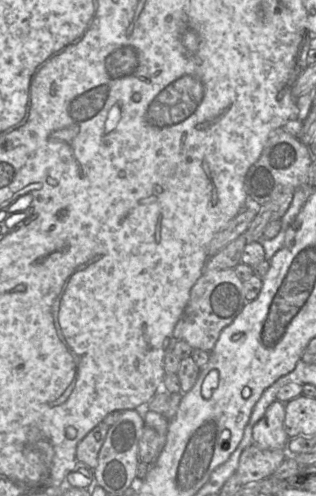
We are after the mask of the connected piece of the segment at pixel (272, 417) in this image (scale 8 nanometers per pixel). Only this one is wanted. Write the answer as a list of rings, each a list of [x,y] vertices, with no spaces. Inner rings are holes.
[[[277,399],[253,427],[253,443],[261,449],[286,449],[289,437],[284,428],[285,403]]]

